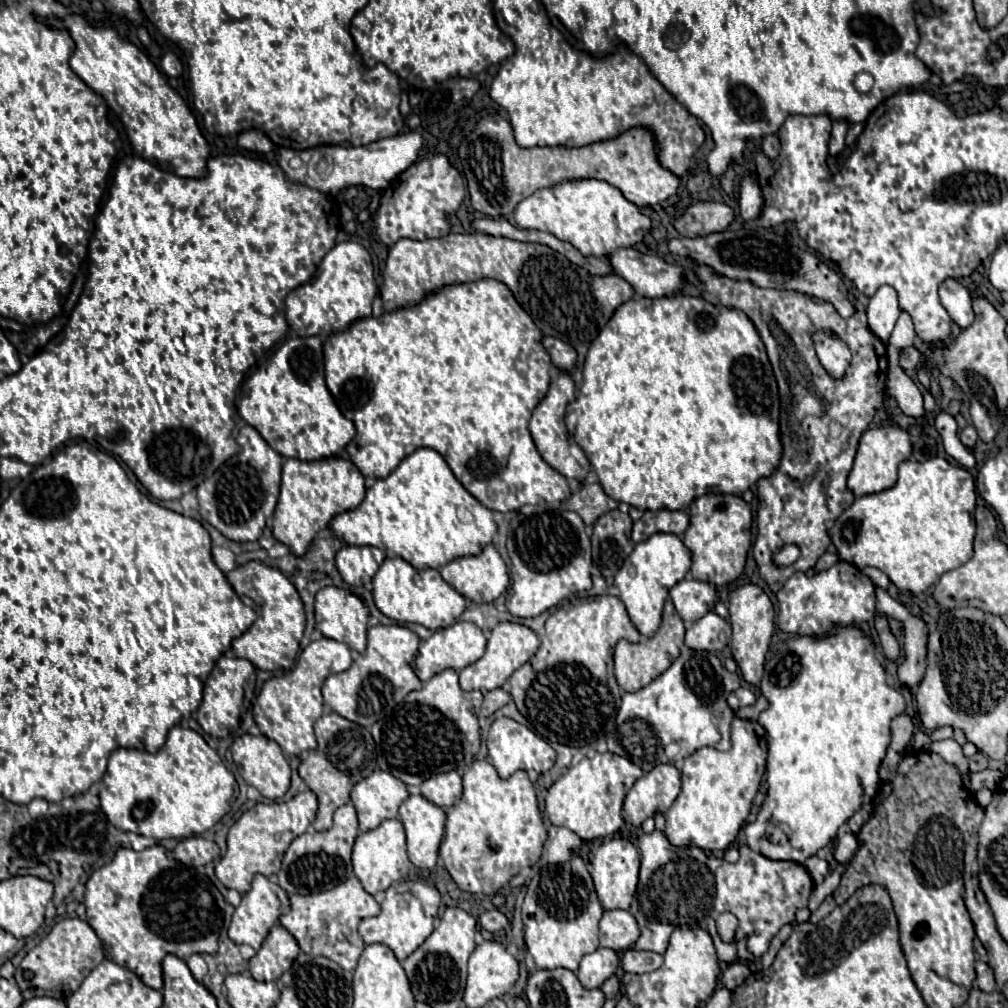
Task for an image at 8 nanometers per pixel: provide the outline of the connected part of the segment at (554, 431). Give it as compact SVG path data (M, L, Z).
M560 372L556 378L552 378L550 388L546 392L546 396L538 402L538 406L532 410L532 418L530 418L530 434L534 438L534 444L540 452L540 456L560 474L564 474L566 478L576 478L576 480L584 480L588 470L590 470L590 462L586 458L586 454L582 452L582 448L578 444L572 442L572 436L564 424L564 410L568 406L568 402L574 400L574 382L570 378L568 372Z

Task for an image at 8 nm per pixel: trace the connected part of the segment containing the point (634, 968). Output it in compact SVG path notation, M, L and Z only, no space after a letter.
M626 950L622 956L622 966L626 972L644 974L660 968L664 958L654 952L640 952L640 950Z

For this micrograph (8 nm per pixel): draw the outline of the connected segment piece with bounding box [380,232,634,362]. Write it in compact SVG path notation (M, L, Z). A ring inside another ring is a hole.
M446 234L442 238L428 240L398 240L386 260L384 284L380 290L386 310L398 310L404 306L418 304L426 294L446 286L472 282L480 278L494 278L504 282L518 304L530 314L534 324L546 334L572 344L578 352L578 362L582 362L588 344L598 336L600 328L608 322L608 316L634 296L634 288L616 274L592 276L582 266L572 264L566 256L544 244L518 242L510 238L494 238L484 234L484 248L478 244L476 234ZM576 280L576 292L574 292Z

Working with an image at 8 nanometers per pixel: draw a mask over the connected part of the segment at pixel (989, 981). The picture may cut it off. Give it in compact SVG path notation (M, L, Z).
M976 962L976 982L984 992L994 992L996 990L996 980L994 980L994 972L986 962Z

